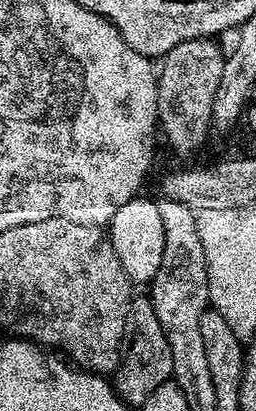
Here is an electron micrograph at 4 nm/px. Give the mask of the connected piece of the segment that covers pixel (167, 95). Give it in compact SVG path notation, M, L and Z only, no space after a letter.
M211 37L190 39L186 43L178 43L163 57L158 65L156 79L156 102L158 111L156 120L162 130L162 137L168 140L168 145L180 157L192 157L204 145L204 140L210 136L212 129L211 107L214 106L214 95L221 82L225 54L220 50L219 40Z

